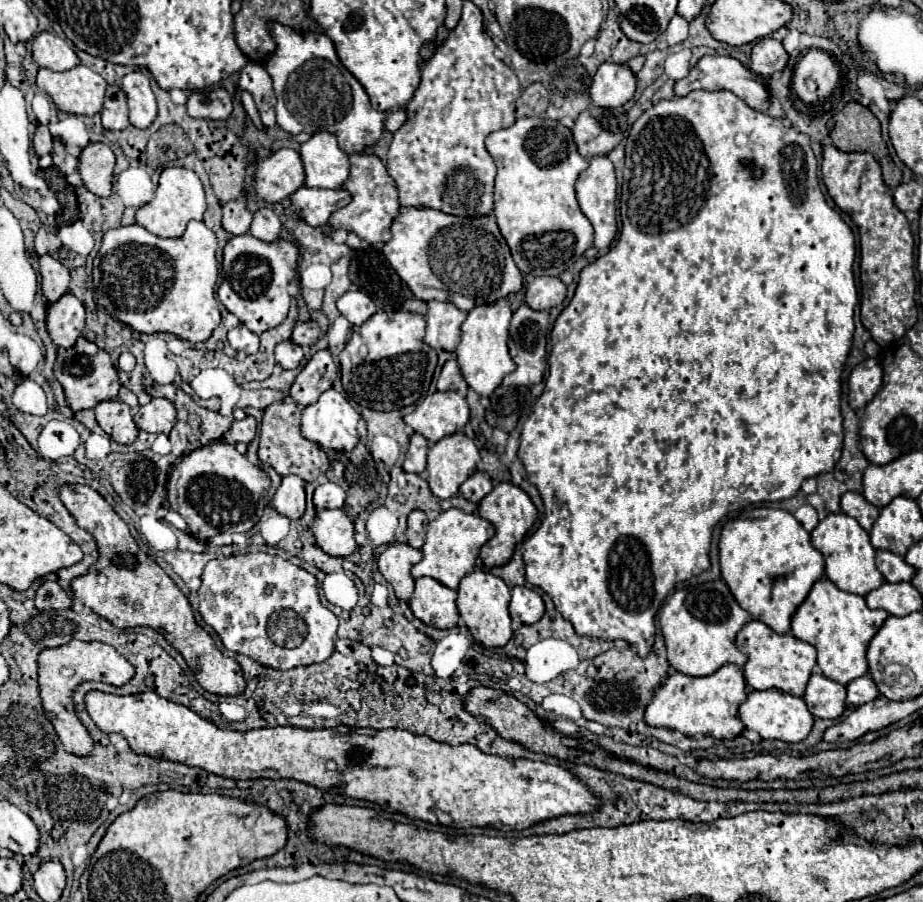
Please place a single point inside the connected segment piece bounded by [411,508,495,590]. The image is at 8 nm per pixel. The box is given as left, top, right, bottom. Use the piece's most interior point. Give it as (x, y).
(452, 543)

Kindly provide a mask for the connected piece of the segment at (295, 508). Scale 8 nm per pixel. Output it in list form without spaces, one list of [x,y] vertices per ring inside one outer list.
[[[285,476],[281,486],[277,488],[271,506],[291,518],[291,520],[299,520],[305,512],[305,482],[299,476]]]

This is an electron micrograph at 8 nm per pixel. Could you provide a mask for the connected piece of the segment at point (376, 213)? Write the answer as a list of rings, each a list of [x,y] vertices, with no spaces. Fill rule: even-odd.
[[[351,154],[351,174],[343,182],[343,190],[351,194],[351,202],[339,210],[335,210],[329,216],[331,228],[343,228],[347,232],[355,232],[361,240],[367,244],[377,244],[377,242],[387,242],[391,236],[391,222],[393,216],[397,216],[399,200],[397,200],[397,186],[395,180],[387,174],[387,168],[375,154]]]

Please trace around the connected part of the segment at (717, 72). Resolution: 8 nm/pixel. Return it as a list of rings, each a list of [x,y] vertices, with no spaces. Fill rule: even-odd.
[[[703,56],[689,70],[689,74],[683,80],[675,82],[675,96],[687,96],[693,90],[707,90],[707,92],[729,90],[735,96],[739,96],[741,100],[745,100],[753,110],[759,110],[759,112],[765,112],[769,108],[769,104],[771,104],[769,102],[771,96],[769,96],[769,90],[767,90],[763,78],[753,74],[749,68],[745,68],[739,60],[735,60],[731,56]]]

